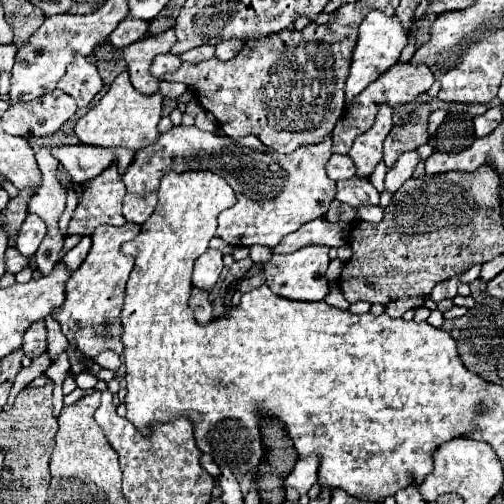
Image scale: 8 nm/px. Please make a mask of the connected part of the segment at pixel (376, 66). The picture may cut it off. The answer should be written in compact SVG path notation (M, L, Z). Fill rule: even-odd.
M369 12L359 26L359 40L351 56L351 68L345 84L345 104L349 104L357 94L361 94L385 68L393 66L403 48L407 46L407 34L395 16L385 16L383 12Z

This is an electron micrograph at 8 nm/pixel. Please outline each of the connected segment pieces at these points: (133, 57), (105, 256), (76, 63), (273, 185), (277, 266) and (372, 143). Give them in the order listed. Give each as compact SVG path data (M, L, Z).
M169 28L157 36L141 38L127 48L123 48L123 60L127 62L127 70L131 76L131 84L141 94L151 95L159 90L160 81L150 75L149 64L155 56L165 54L175 44L175 28Z
M127 222L119 228L115 226L99 226L91 234L93 246L71 278L65 284L65 302L51 312L51 316L61 324L63 334L67 336L69 344L77 350L79 358L95 360L101 352L113 350L117 354L123 352L121 334L121 306L125 296L125 282L133 268L133 258L121 254L121 244L133 240L139 232L139 224Z
M75 56L67 66L67 72L59 80L57 88L75 98L77 106L87 106L101 90L103 82L95 64L85 56Z
M173 126L169 132L159 134L155 144L135 150L135 158L125 170L123 182L129 194L151 194L159 188L161 176L169 170L211 170L223 176L237 194L237 204L217 218L217 236L233 246L277 246L301 224L329 210L329 202L335 198L335 182L325 174L329 156L331 136L319 144L301 146L291 154L277 154L255 136L231 140L229 136L203 132L195 126Z
M305 246L305 248L299 248L297 252L291 252L291 254L275 254L271 258L271 262L267 262L267 264L255 264L245 274L245 278L249 280L257 274L263 274L265 284L275 294L291 298L291 300L313 302L313 300L323 300L325 294L329 292L329 282L325 278L327 266L329 266L329 246Z
M379 104L375 124L363 136L357 136L349 150L349 156L355 162L359 176L369 176L377 166L377 162L381 160L383 140L389 134L391 126L393 126L393 108L389 104Z

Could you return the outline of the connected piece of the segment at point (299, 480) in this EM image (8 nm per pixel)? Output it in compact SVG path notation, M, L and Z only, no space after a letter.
M317 456L301 458L301 460L297 460L291 474L285 478L285 484L295 488L299 492L299 496L305 496L309 492L309 488L317 482L317 468L319 468Z

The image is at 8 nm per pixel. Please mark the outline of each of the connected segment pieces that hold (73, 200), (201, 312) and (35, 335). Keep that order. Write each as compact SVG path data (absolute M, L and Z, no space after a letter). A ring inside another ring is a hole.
M68 188L66 191L66 207L59 220L59 229L64 236L67 236L68 224L71 220L74 210L78 204L78 197L74 189Z
M193 288L193 294L189 298L189 308L195 312L195 320L199 324L207 324L211 320L211 304L209 304L209 294Z
M45 320L41 322L35 322L27 328L25 332L25 342L23 342L23 352L25 356L29 356L31 360L33 358L39 358L41 354L45 354L47 350L47 326L45 326Z

